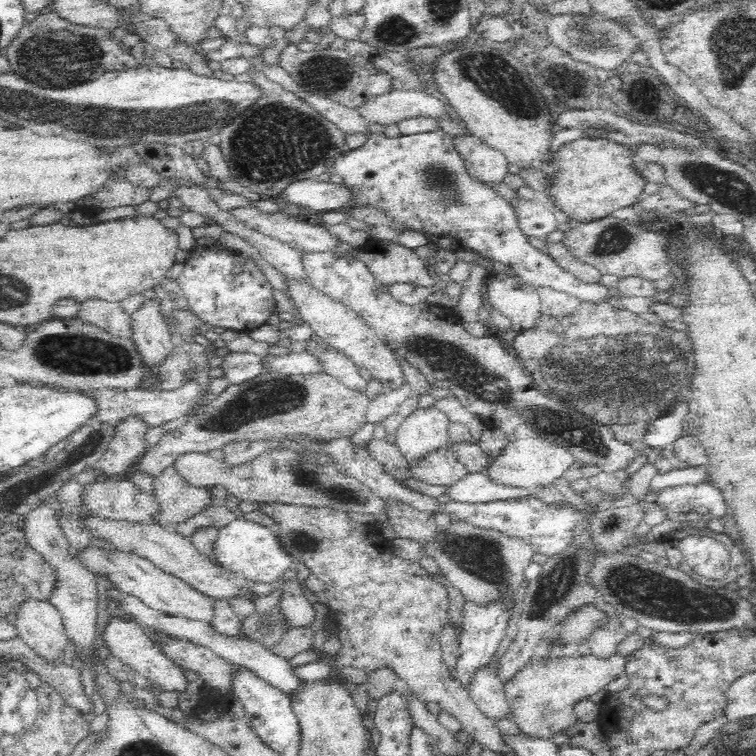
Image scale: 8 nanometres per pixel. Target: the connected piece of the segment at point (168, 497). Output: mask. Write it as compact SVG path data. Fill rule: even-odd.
M174 465L154 478L153 487L156 501L160 503L156 522L162 525L183 521L212 505L213 490L194 488L180 476Z

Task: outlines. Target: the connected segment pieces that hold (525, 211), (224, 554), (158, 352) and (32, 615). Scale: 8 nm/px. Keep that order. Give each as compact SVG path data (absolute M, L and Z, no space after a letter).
M520 198L518 204L514 204L514 210L520 230L524 231L526 236L538 239L552 234L562 218L546 200L541 198L533 201Z
M236 518L218 530L214 555L220 566L232 573L240 573L245 580L256 584L277 582L288 568L295 566L294 557L284 548L275 528L244 518Z
M152 298L142 302L140 310L136 310L131 314L131 326L133 335L132 338L140 351L140 355L144 359L144 363L148 368L147 374L155 374L155 366L161 359L168 356L168 353L173 348L171 342L170 326L168 318L162 314L162 300L160 298Z
M24 599L15 612L20 638L48 661L61 662L69 638L60 611L48 600Z

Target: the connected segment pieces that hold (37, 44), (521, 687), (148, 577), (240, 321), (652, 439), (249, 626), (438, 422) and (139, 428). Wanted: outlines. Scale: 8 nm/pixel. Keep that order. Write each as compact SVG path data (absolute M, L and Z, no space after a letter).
M52 5L44 7L34 20L26 23L16 38L3 50L10 71L44 88L68 90L90 82L111 71L131 70L140 66L132 47L125 46L109 30L79 25L62 18Z
M591 653L582 656L562 656L544 658L543 661L533 659L516 673L512 680L504 683L506 698L514 711L514 724L522 734L540 740L551 740L566 728L578 722L573 712L574 705L588 699L600 690L604 690L612 680L626 673L628 655L614 653L607 657L598 657Z
M90 546L82 554L76 552L74 557L78 557L80 563L84 563L94 574L107 576L112 585L116 585L122 591L138 597L154 610L162 611L170 616L204 622L209 625L214 620L214 598L194 589L194 587L176 577L176 575L166 573L166 571L158 568L158 566L145 558L116 551L105 552L103 548L95 546Z
M197 244L189 255L177 281L189 303L188 310L201 318L206 327L246 333L266 324L275 313L274 288L250 256L226 246L208 248Z
M686 399L678 402L667 416L656 418L656 421L648 426L648 434L644 434L641 442L655 450L666 448L684 435L688 416L689 402Z
M279 605L272 606L263 614L253 611L243 618L239 625L239 632L242 632L244 638L260 643L266 648L276 644L288 629L290 626Z
M432 406L431 408L419 408L404 423L400 424L395 435L395 445L399 448L402 456L408 462L416 462L420 458L426 458L434 454L436 450L447 448L447 426L450 420L440 410Z
M137 418L116 424L116 436L95 464L96 473L105 479L128 478L147 450L144 439L147 429L147 424Z

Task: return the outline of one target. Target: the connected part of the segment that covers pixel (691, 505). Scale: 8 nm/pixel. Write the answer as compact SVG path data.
M712 482L666 488L657 495L655 502L665 511L698 512L703 518L722 518L730 512L724 495Z

